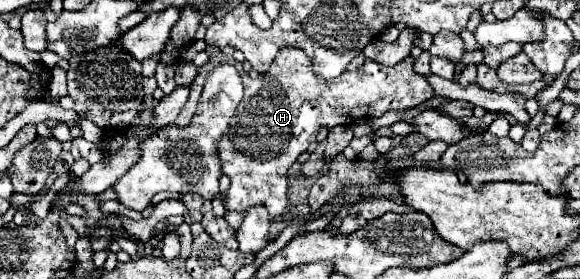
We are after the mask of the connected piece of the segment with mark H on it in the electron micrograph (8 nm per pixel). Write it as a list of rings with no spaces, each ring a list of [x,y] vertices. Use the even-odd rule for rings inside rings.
[[[280,49],[270,69],[258,79],[252,79],[246,71],[242,71],[240,63],[234,57],[218,53],[210,57],[210,61],[198,71],[198,77],[190,87],[190,97],[176,117],[176,125],[190,125],[192,111],[196,111],[196,103],[200,99],[208,71],[218,67],[220,63],[236,65],[244,83],[244,97],[228,127],[228,133],[220,139],[218,145],[222,171],[230,177],[224,207],[228,211],[246,211],[248,207],[262,203],[268,207],[272,219],[282,215],[286,207],[288,167],[296,161],[300,153],[308,149],[310,143],[316,141],[320,127],[332,129],[338,125],[352,125],[356,119],[362,117],[378,117],[390,107],[410,109],[434,97],[428,81],[422,75],[414,73],[412,57],[406,57],[394,67],[378,65],[376,61],[366,59],[360,69],[344,71],[340,77],[326,81],[314,75],[314,71],[310,69],[310,57],[306,57],[302,49]]]

